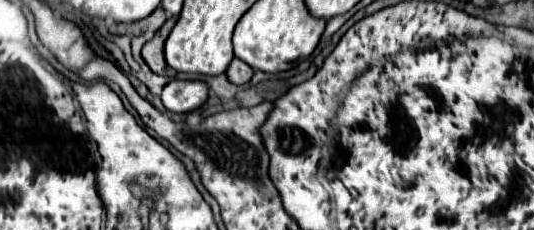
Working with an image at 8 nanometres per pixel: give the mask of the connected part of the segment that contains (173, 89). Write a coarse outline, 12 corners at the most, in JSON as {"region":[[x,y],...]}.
{"region":[[172,80],[162,102],[172,112],[190,112],[208,98],[202,80]]}

